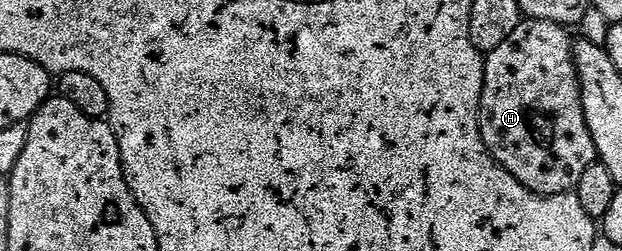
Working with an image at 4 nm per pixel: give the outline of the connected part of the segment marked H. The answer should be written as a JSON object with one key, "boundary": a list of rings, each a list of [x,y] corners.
{"boundary":[[[524,19],[514,35],[484,59],[484,86],[480,100],[480,134],[484,146],[500,166],[522,183],[522,187],[543,197],[573,192],[586,167],[598,161],[596,144],[590,135],[590,127],[586,127],[582,107],[580,79],[572,54],[574,37],[568,33],[571,32],[562,25]]]}

